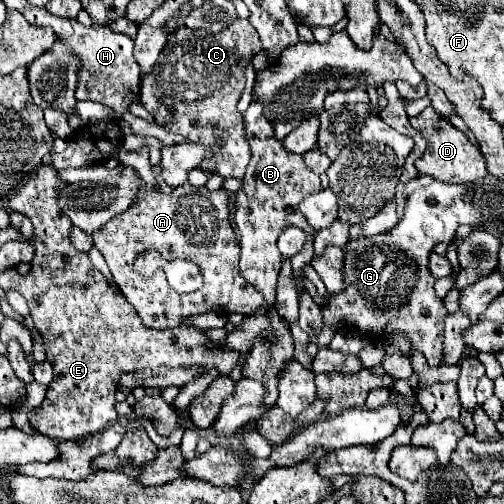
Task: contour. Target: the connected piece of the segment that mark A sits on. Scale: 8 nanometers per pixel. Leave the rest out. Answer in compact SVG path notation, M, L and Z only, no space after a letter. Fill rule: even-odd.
M183 184L173 188L169 194L143 188L125 212L113 216L107 224L93 232L93 244L105 256L115 282L147 328L175 328L183 318L205 312L237 312L251 316L263 306L263 296L247 284L239 272L239 244L229 222L229 192L225 188L211 192L205 186L193 188L191 184ZM149 250L159 252L159 256L167 262L175 258L189 258L197 262L203 274L201 290L191 294L175 292L167 284L163 268L155 270L151 276L139 274L135 270L135 260Z

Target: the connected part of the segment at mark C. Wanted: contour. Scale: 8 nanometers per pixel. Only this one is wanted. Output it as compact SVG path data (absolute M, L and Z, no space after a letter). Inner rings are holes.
M239 18L233 24L229 24L225 30L221 30L219 34L203 32L203 28L193 30L187 26L179 26L167 38L167 44L155 64L155 72L151 72L151 76L147 76L147 80L143 80L143 84L141 84L139 102L153 114L157 124L163 124L167 130L171 130L175 134L183 134L191 142L195 142L195 140L203 140L203 144L205 142L213 144L215 140L223 142L221 150L213 158L203 160L203 168L207 168L215 174L221 174L221 176L243 178L245 168L251 158L247 136L245 136L245 122L243 122L243 114L237 110L237 102L245 88L245 64L259 50L261 50L261 40L259 40L259 34L255 32L255 28L251 28L249 20Z

